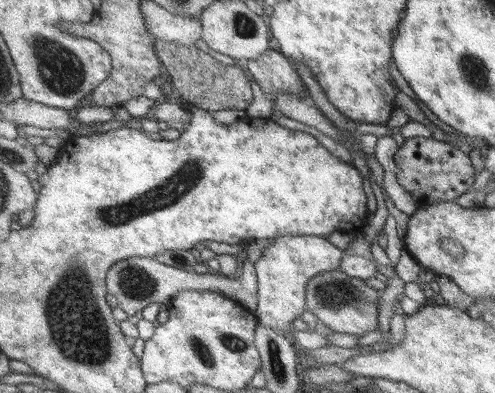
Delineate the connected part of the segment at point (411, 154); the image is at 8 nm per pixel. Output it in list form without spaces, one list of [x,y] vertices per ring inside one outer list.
[[[413,137],[405,142],[395,154],[397,161],[397,180],[422,206],[432,206],[439,202],[457,201],[475,186],[477,172],[471,165],[467,153],[455,144],[433,139],[433,137]]]

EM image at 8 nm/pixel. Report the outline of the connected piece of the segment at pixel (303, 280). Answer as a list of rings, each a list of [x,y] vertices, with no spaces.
[[[289,235],[271,239],[259,260],[255,262],[260,296],[255,313],[259,324],[285,332],[291,326],[291,322],[301,318],[308,308],[306,290],[311,278],[339,269],[346,255],[345,250],[341,250],[325,237]]]

